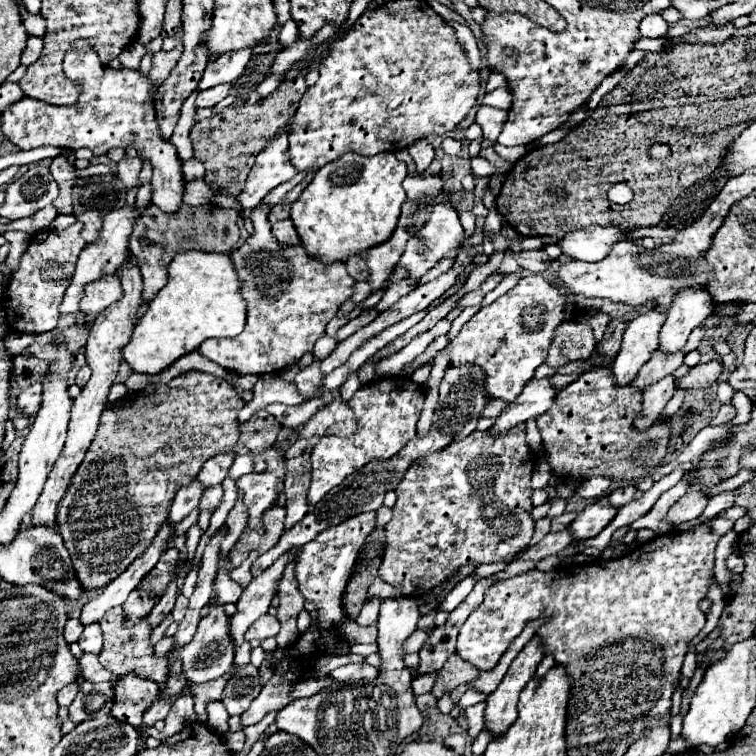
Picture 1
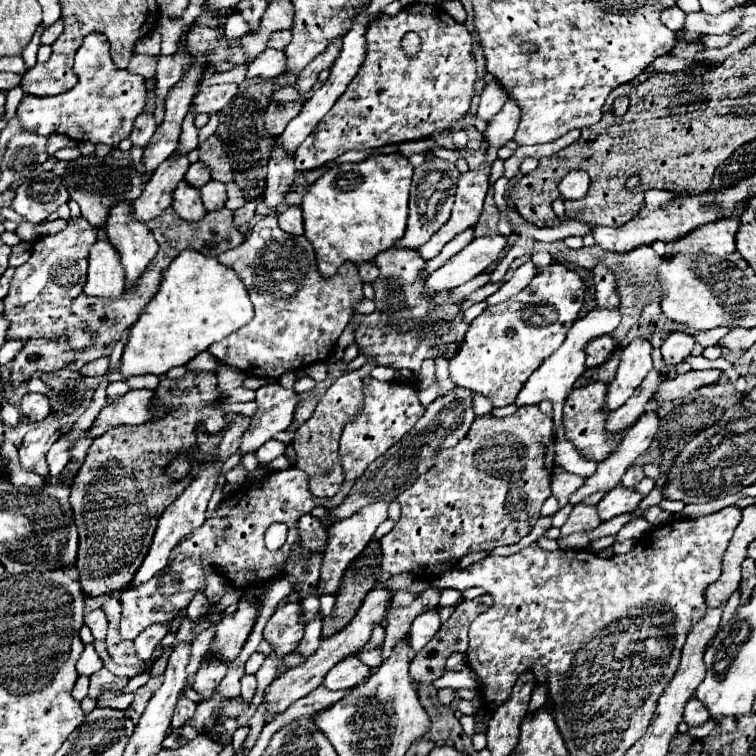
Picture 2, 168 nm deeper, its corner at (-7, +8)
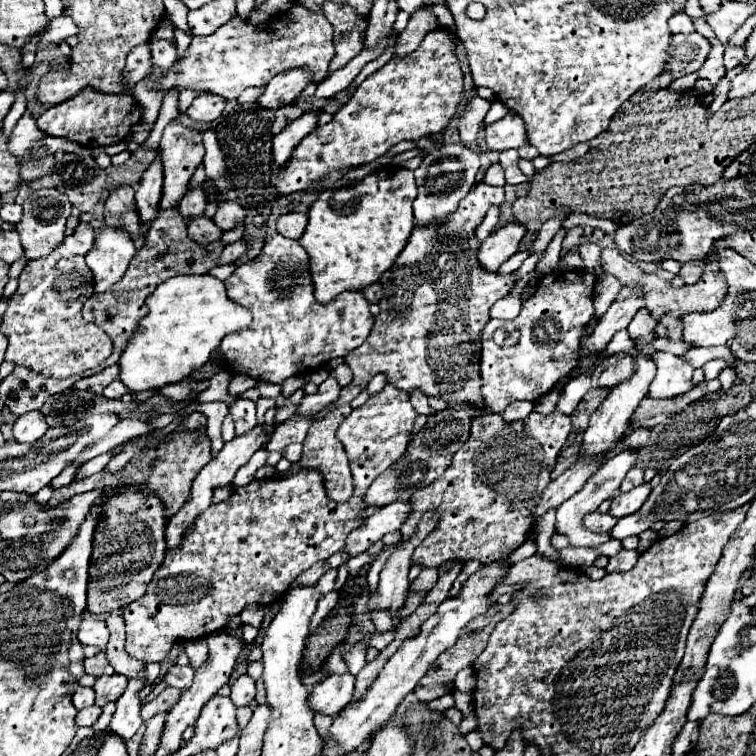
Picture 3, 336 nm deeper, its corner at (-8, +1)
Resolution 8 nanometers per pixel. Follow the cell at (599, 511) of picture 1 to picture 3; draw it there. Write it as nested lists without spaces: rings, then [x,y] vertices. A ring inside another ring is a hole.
[[[647,482],[637,486],[637,488],[633,488],[633,490],[629,490],[629,492],[619,492],[619,494],[613,496],[609,512],[615,518],[623,518],[623,516],[633,514],[643,506],[643,502],[647,500],[649,492],[651,492],[651,484],[647,484]]]

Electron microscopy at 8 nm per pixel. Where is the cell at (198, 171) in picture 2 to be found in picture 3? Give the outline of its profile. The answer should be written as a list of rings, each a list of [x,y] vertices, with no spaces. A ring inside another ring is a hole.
[[[199,186],[199,188],[187,192],[185,198],[179,202],[177,210],[185,220],[193,220],[193,218],[203,216],[203,212],[205,212],[205,192],[203,192],[203,188]]]

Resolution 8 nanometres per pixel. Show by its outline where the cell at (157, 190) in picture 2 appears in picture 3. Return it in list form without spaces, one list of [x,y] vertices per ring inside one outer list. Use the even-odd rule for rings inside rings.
[[[169,122],[167,128],[163,130],[163,138],[159,142],[159,152],[163,158],[163,198],[161,198],[161,210],[167,208],[177,208],[179,200],[185,196],[187,186],[189,186],[189,178],[193,176],[193,172],[197,170],[197,166],[203,162],[205,156],[205,148],[203,148],[203,136],[197,128],[185,128],[177,122]]]

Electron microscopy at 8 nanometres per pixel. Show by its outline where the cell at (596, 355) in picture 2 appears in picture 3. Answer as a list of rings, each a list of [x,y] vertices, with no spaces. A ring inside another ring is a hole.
[[[627,356],[627,358],[621,358],[617,364],[613,366],[607,366],[607,370],[601,372],[599,376],[599,386],[601,388],[615,388],[619,386],[621,382],[629,380],[635,372],[635,358],[633,356]]]

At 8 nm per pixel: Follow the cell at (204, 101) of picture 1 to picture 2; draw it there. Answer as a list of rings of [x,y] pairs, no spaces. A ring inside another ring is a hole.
[[[228,83],[228,85],[210,85],[210,87],[200,87],[196,97],[194,97],[194,103],[192,103],[192,109],[196,113],[216,113],[220,111],[238,91],[238,85],[234,83]]]

